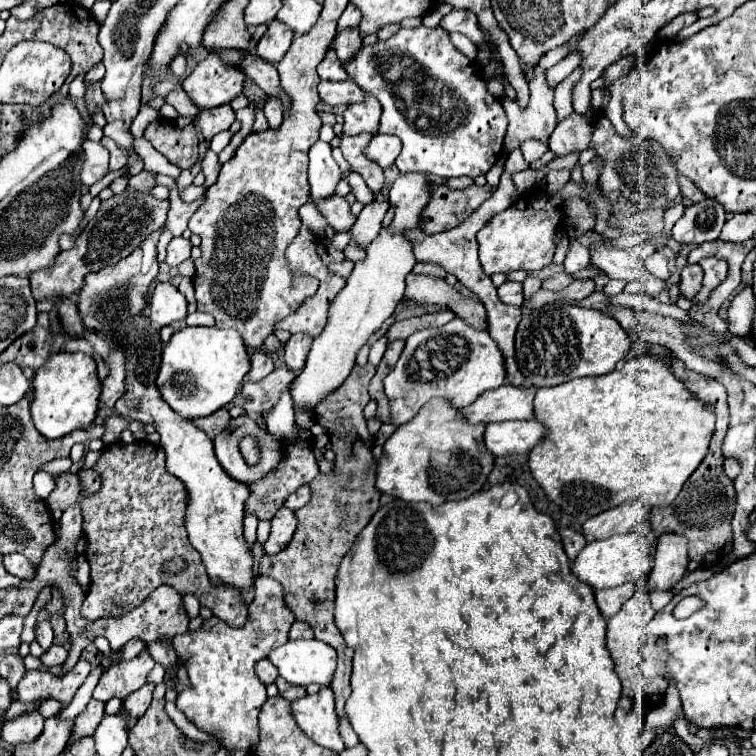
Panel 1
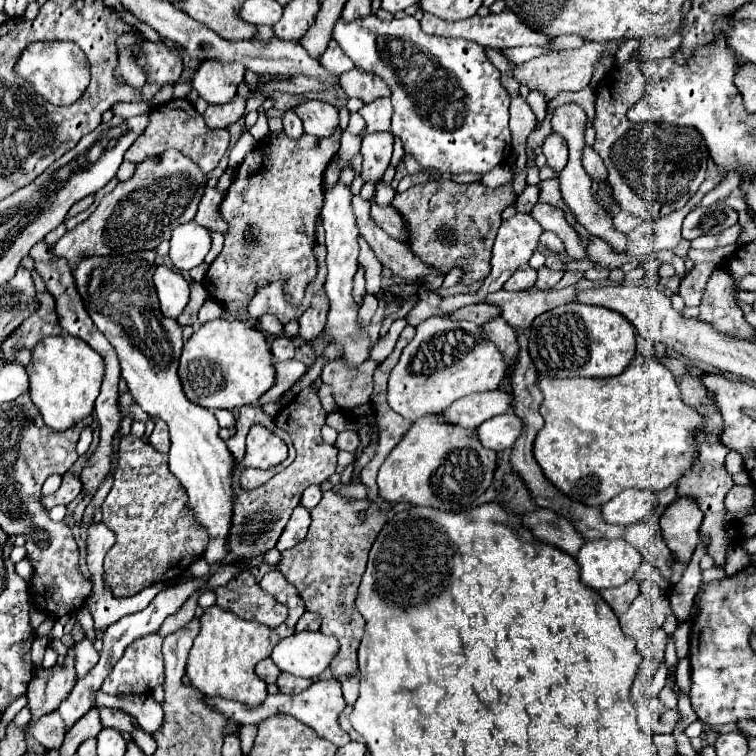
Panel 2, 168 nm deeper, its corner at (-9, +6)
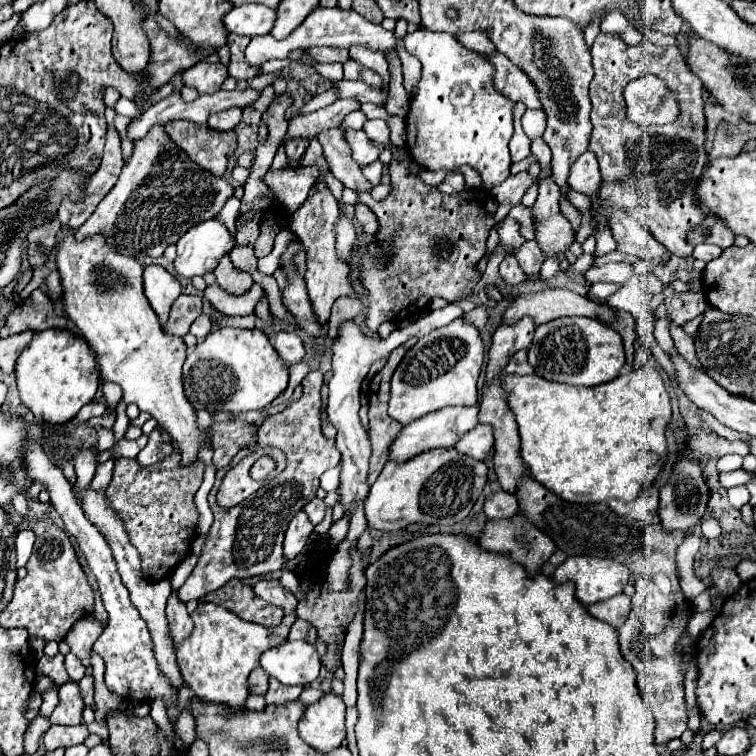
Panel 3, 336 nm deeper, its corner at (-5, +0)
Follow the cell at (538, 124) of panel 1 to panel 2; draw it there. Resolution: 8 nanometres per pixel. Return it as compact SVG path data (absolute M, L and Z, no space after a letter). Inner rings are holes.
M549 134L549 138L545 140L545 144L541 148L543 148L543 154L547 158L547 166L559 174L567 164L565 138L561 138L559 134Z

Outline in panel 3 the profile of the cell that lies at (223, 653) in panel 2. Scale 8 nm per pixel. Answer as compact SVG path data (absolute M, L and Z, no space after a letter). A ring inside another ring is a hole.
M259 580L253 586L253 590L257 596L267 596L269 604L281 606L285 610L285 618L279 626L265 628L261 624L243 622L235 614L229 614L229 610L213 602L201 602L201 606L197 606L197 610L191 614L195 622L195 630L177 648L177 664L185 684L195 692L195 696L213 702L223 702L233 708L245 706L247 698L251 696L247 686L249 672L259 666L259 658L265 650L287 640L289 628L297 620L295 616L297 598L287 588L283 588L279 580Z

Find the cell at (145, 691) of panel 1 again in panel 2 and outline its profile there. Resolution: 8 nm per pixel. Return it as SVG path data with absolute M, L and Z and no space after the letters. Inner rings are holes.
M97 692L97 706L107 706L107 708L117 708L117 710L123 710L127 714L131 714L137 722L139 722L139 728L147 734L155 734L159 732L161 724L163 724L163 708L161 704L157 704L153 700L151 694L127 694L127 696L109 696L105 692Z

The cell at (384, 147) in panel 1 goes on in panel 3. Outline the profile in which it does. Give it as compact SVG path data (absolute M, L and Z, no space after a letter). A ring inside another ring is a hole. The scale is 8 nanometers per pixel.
M345 130L345 140L349 142L349 146L353 150L353 160L359 166L367 166L367 164L379 160L381 152L385 150L381 144L369 140L363 130Z

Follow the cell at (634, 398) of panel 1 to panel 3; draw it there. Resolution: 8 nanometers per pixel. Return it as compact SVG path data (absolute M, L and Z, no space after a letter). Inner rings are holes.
M645 364L639 370L617 376L599 386L569 386L547 382L535 374L507 376L503 380L507 402L515 414L521 436L521 458L531 476L567 502L595 504L611 498L631 502L635 496L657 482L667 462L667 426L671 422L671 402L659 372Z

